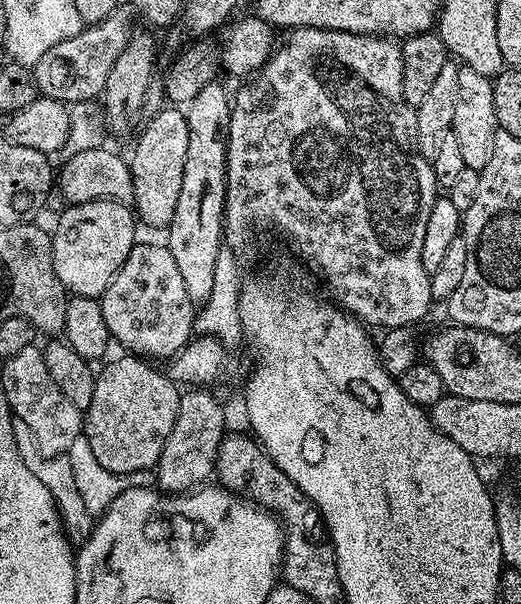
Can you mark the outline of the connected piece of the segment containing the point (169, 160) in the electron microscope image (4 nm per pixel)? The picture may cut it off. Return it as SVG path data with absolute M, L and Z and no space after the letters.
M161 108L153 112L152 122L140 133L130 156L132 171L132 199L134 212L141 222L152 229L167 230L178 208L178 194L182 192L182 170L186 164L186 146L190 143L187 116L179 108Z

